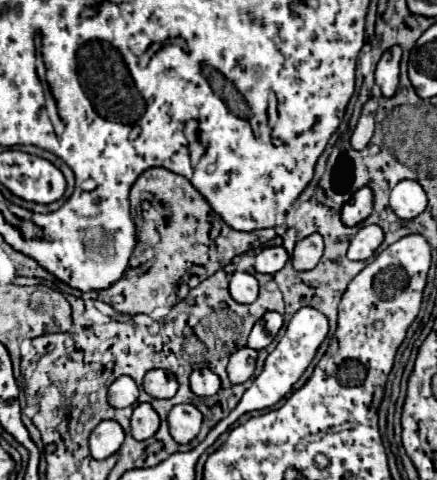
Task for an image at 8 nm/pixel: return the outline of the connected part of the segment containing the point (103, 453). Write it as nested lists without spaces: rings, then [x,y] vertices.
[[[114,420],[100,422],[90,434],[90,454],[94,460],[104,460],[118,452],[124,442],[124,430]]]

